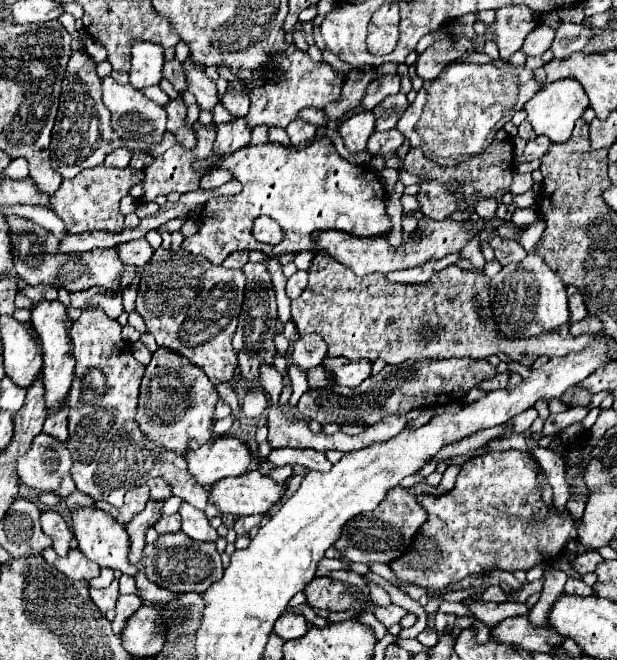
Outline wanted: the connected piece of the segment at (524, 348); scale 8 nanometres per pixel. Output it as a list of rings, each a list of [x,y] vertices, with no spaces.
[[[338,266],[338,274],[334,274],[332,268],[324,268],[324,270],[312,270],[310,278],[308,278],[308,286],[306,290],[296,298],[292,300],[292,320],[296,322],[298,326],[298,332],[300,334],[320,334],[328,346],[328,356],[344,356],[348,360],[384,360],[386,364],[392,364],[392,366],[398,366],[406,360],[430,360],[430,358],[462,358],[462,356],[468,356],[468,358],[488,358],[492,354],[498,354],[498,352],[504,352],[508,354],[514,362],[522,364],[522,366],[532,366],[532,362],[546,354],[546,356],[568,356],[570,352],[582,352],[588,348],[590,342],[594,342],[594,334],[582,334],[582,336],[572,336],[568,326],[564,326],[562,330],[556,330],[552,334],[542,334],[542,336],[536,336],[536,338],[528,338],[528,340],[510,340],[510,338],[502,338],[496,330],[496,324],[494,324],[494,316],[492,316],[492,310],[490,310],[490,298],[488,298],[488,278],[484,274],[476,274],[476,272],[468,272],[468,270],[460,270],[458,266],[448,266],[444,268],[442,272],[438,272],[434,276],[432,282],[428,282],[428,286],[406,286],[406,284],[390,284],[382,274],[370,274],[370,276],[354,276],[354,272],[350,272],[350,268],[344,268],[344,266]]]

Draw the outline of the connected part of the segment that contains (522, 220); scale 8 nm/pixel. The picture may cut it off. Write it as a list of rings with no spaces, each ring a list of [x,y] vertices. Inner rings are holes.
[[[534,207],[517,208],[512,215],[512,222],[518,226],[530,225],[538,218],[537,210]]]

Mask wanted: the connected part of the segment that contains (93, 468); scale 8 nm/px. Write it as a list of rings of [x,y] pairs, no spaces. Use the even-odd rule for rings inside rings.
[[[82,308],[82,316],[70,328],[76,360],[76,374],[68,396],[70,438],[66,446],[74,460],[70,476],[82,494],[88,494],[94,502],[108,500],[112,506],[122,506],[128,490],[146,484],[148,478],[162,476],[172,486],[174,496],[204,510],[204,488],[190,476],[186,458],[148,440],[134,420],[144,366],[134,360],[132,346],[122,340],[120,330],[122,326],[108,318],[102,308]]]

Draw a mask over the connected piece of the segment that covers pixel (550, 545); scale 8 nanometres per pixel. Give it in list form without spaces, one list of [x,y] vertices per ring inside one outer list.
[[[490,452],[466,462],[456,478],[456,486],[450,492],[442,496],[418,496],[418,504],[422,504],[422,508],[428,512],[426,524],[422,526],[422,530],[418,530],[412,542],[412,546],[420,548],[412,548],[404,556],[394,560],[390,564],[394,574],[404,582],[412,582],[422,588],[446,588],[448,584],[460,582],[470,574],[484,574],[494,568],[506,572],[528,572],[538,564],[552,562],[558,554],[564,552],[570,540],[578,538],[578,522],[570,516],[570,512],[558,512],[554,506],[550,506],[550,510],[546,508],[542,494],[538,494],[538,490],[542,492],[542,486],[538,482],[538,470],[540,464],[526,452]]]

